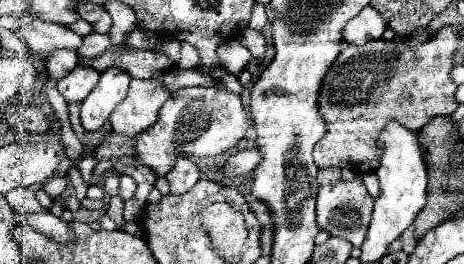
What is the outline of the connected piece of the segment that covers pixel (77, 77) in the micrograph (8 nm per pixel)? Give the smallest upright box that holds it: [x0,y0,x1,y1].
[58,65,100,103]

